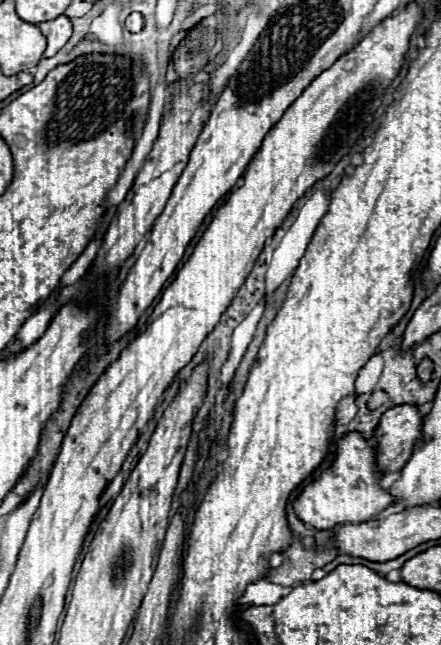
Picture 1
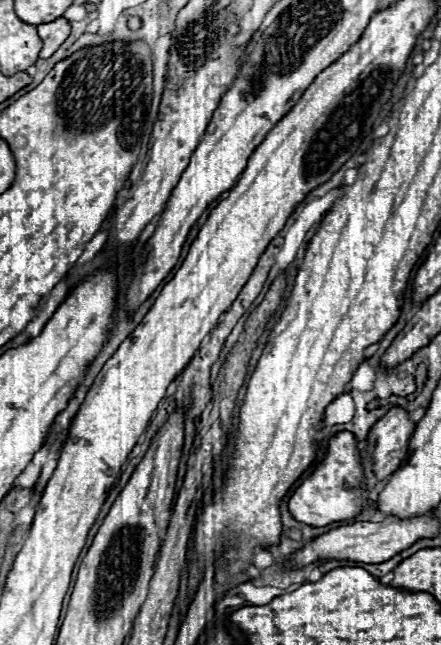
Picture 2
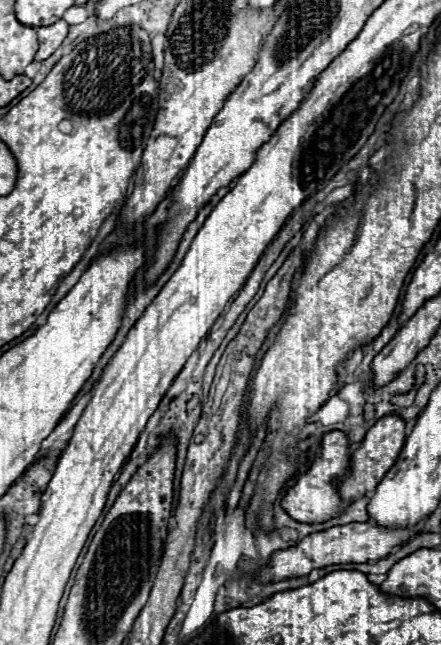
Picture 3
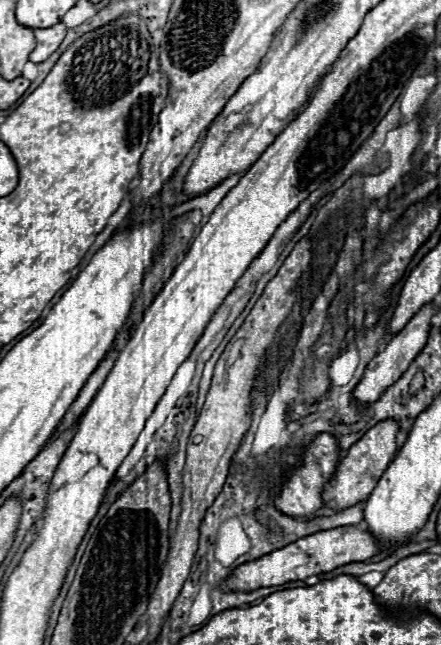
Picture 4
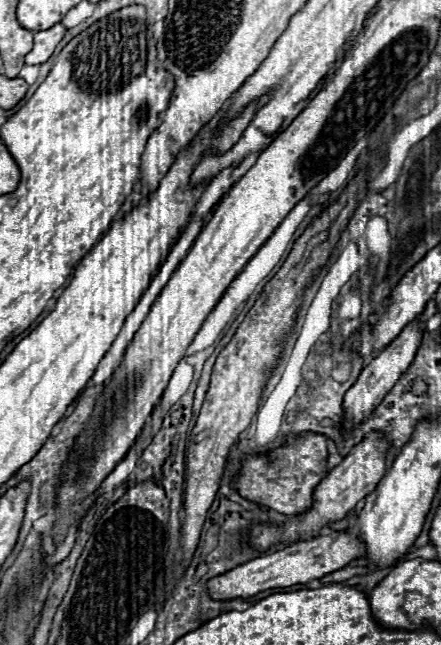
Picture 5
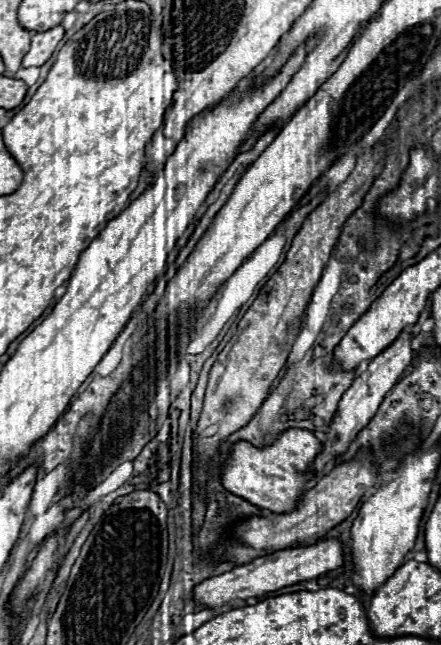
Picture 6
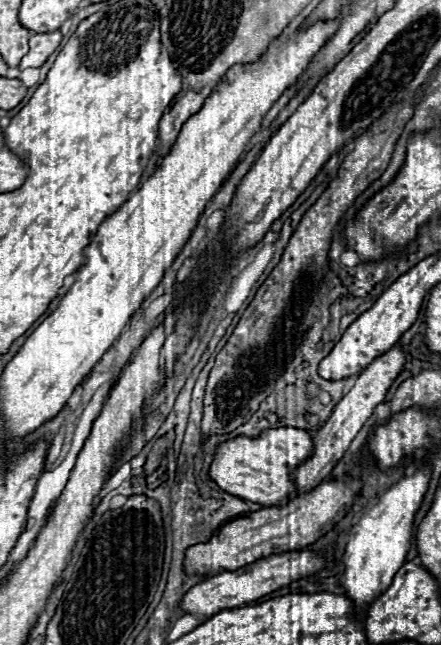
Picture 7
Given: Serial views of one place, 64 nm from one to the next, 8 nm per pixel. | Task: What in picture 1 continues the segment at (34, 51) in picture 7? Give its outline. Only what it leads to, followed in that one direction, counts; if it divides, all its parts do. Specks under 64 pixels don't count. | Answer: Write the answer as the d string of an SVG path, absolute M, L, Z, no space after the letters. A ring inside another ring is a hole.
M58 16L54 20L48 20L48 22L40 22L38 28L42 30L42 34L46 36L48 40L48 48L44 52L44 58L50 58L54 56L58 50L64 48L64 44L70 40L72 36L72 22L68 16Z

